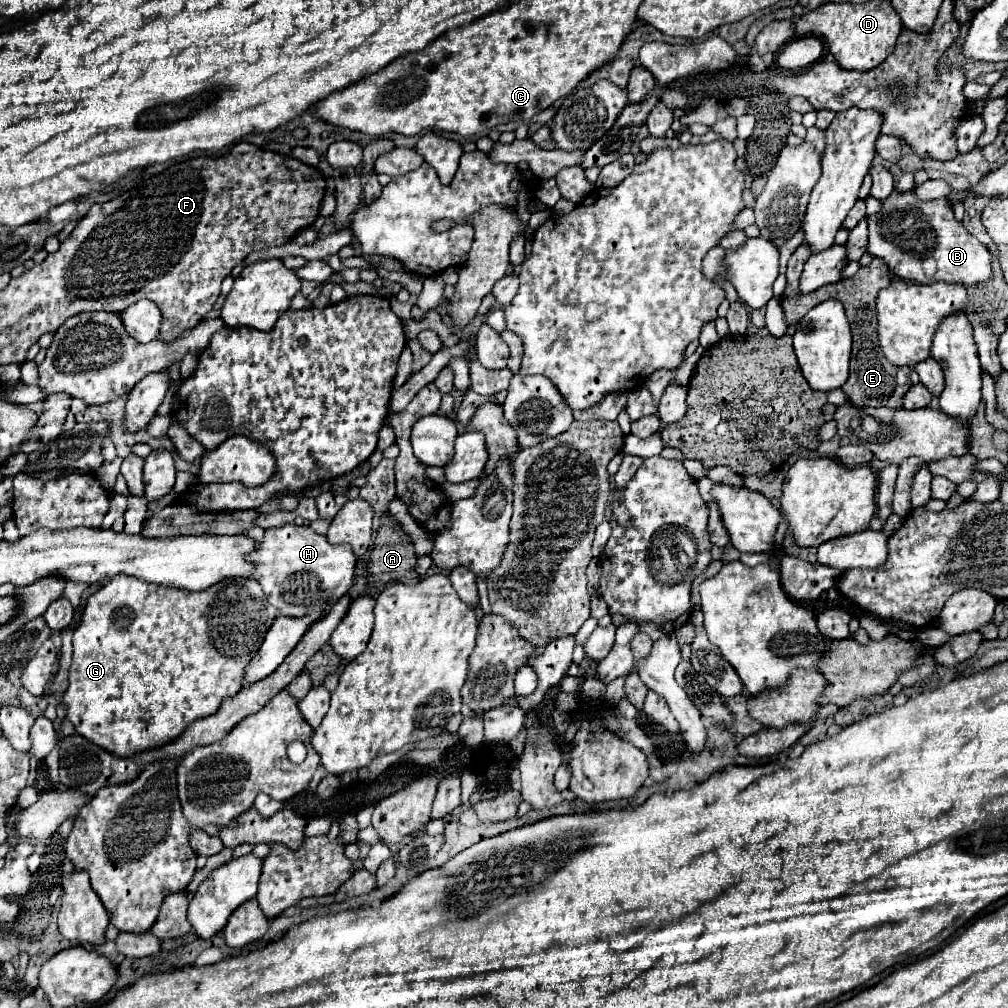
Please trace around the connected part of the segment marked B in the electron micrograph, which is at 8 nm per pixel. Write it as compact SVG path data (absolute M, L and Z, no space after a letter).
M894 190L886 200L884 208L868 216L870 236L868 252L876 258L882 258L890 270L902 280L918 284L962 284L974 286L990 280L992 276L992 254L978 242L966 228L954 218L952 208L946 198L922 202L910 192Z

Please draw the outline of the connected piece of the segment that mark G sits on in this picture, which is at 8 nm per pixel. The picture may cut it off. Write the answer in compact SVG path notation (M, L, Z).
M116 576L88 598L84 616L82 616L82 624L74 632L74 638L72 638L74 658L72 658L72 666L68 672L68 688L62 694L62 702L66 706L66 720L70 720L74 724L76 734L98 744L100 748L108 750L114 756L134 758L138 754L166 746L172 740L176 740L186 730L188 724L192 724L198 718L206 718L206 716L214 714L224 698L230 698L240 692L244 668L250 662L250 658L258 652L258 648L264 640L264 634L268 632L270 624L276 618L278 618L278 610L266 602L264 592L254 578L226 578L202 592L184 592L184 590L170 588L170 586L142 582L134 576Z

